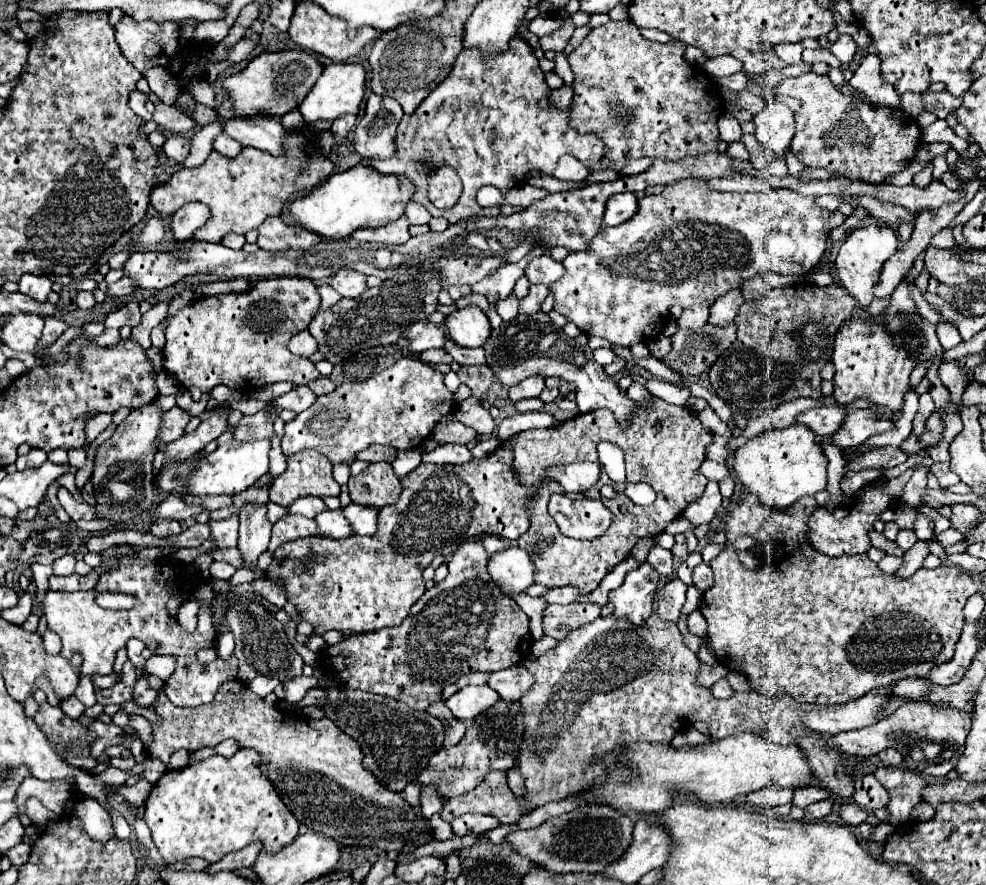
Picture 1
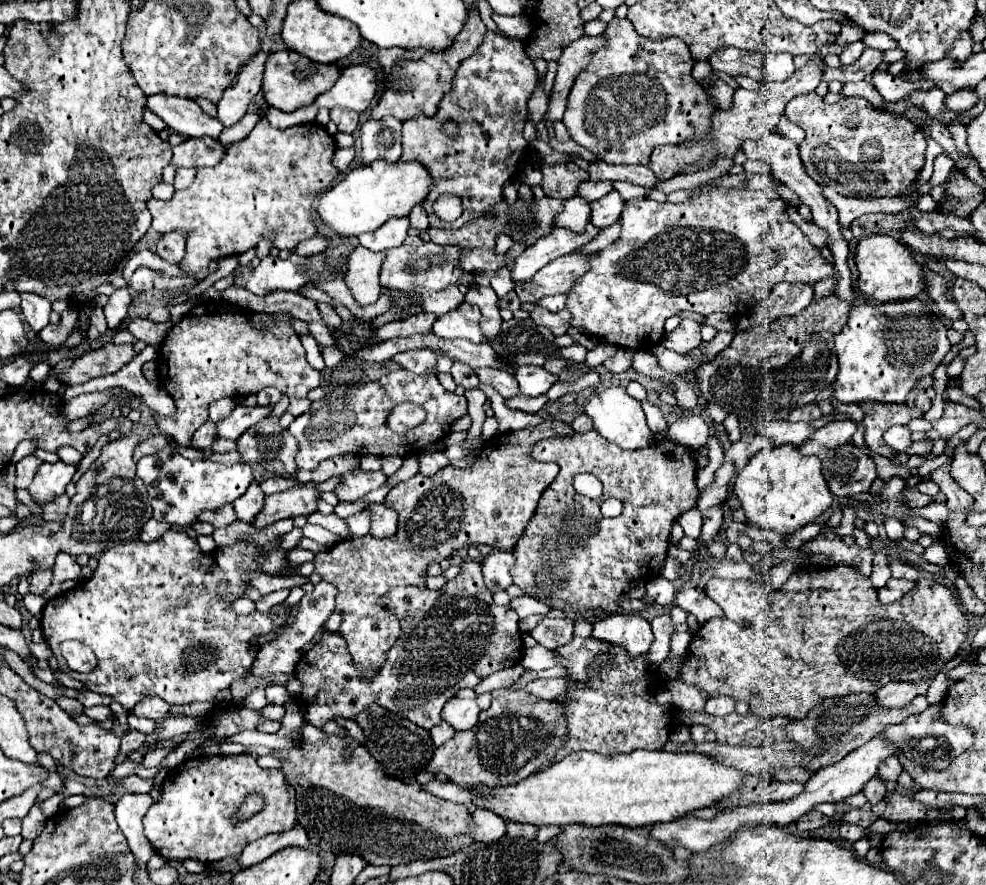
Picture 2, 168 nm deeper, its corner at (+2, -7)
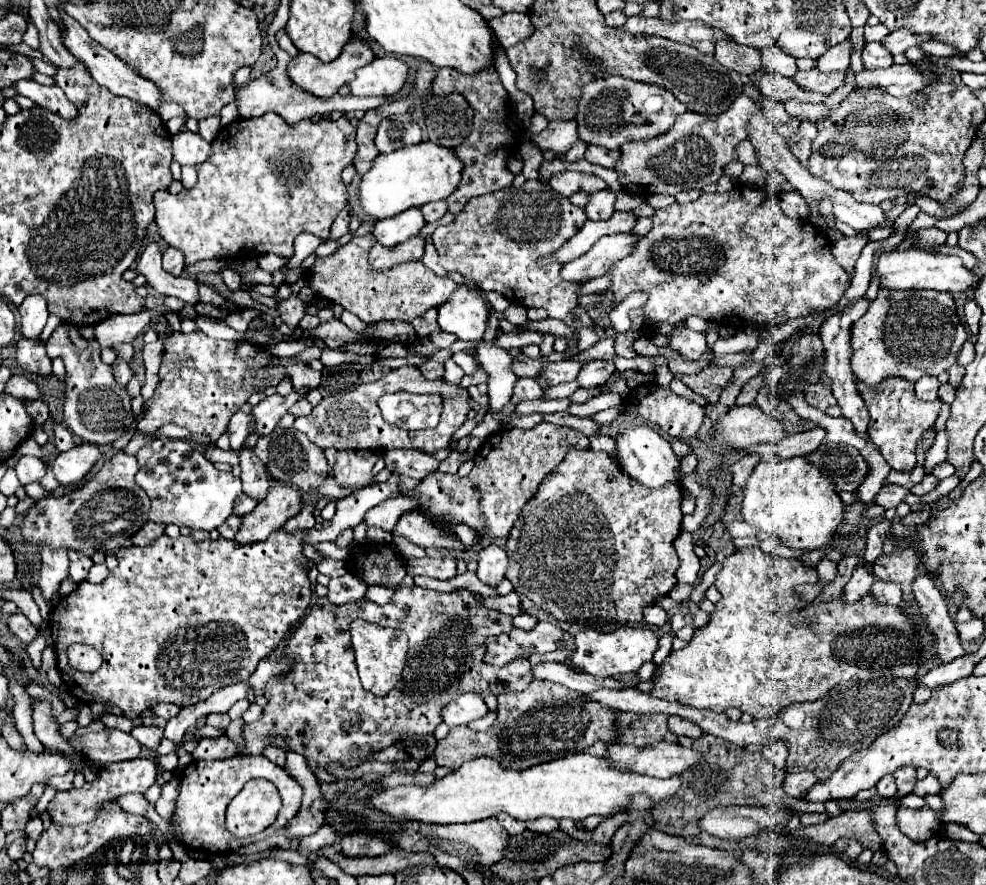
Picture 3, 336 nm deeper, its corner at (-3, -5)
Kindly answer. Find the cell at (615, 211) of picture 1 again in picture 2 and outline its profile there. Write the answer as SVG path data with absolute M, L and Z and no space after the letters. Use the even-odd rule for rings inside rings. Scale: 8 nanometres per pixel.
M612 190L604 198L600 198L596 202L590 202L590 210L592 210L590 212L590 222L598 228L606 228L606 226L620 220L622 206L624 206L622 196L616 190Z

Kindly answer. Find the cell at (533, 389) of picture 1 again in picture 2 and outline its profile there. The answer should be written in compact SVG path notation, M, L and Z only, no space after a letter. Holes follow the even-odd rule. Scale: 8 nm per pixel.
M534 364L518 366L516 380L520 384L520 394L524 394L524 396L540 396L540 394L548 392L548 388L552 384L558 382L556 376L552 376L542 366L534 366Z

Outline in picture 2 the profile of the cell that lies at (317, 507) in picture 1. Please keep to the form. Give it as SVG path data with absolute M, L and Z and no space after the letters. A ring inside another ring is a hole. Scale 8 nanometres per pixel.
M314 512L314 514L308 516L308 522L310 522L310 524L318 524L318 526L330 530L332 534L336 534L336 536L340 536L340 538L348 538L348 524L346 524L342 518L338 518L336 514L324 516L324 514L320 514L320 512Z

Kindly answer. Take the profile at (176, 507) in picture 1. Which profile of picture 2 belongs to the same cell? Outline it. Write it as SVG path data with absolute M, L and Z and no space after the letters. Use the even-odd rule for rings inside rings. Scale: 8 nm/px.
M228 504L226 508L220 508L216 512L202 512L200 520L212 524L214 528L224 528L236 520L236 512L234 512L234 506Z

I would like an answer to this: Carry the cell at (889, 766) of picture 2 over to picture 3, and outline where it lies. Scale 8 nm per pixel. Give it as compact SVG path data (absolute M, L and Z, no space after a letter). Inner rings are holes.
M899 768L893 772L893 778L895 778L895 784L897 784L897 790L901 796L905 794L911 794L913 792L913 786L915 786L915 768Z

